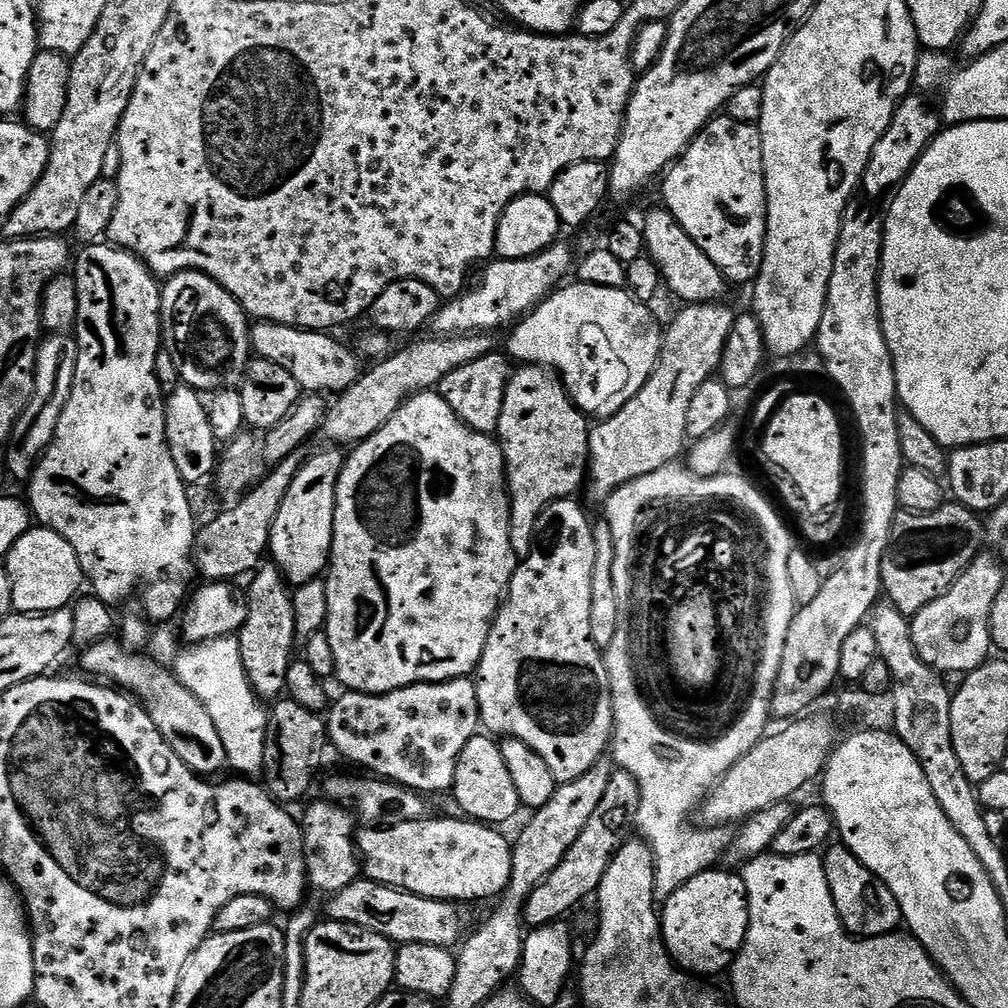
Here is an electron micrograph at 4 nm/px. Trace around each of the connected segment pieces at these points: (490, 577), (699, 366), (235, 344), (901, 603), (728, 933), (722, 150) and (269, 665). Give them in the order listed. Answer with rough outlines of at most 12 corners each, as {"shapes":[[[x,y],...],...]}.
{"shapes":[[[439,391],[347,453],[337,681],[468,678],[516,572],[504,451]],[[689,304],[642,390],[588,434],[586,492],[685,455],[690,402],[737,318]],[[205,272],[167,277],[163,343],[220,391],[253,359],[248,313]],[[965,504],[897,511],[880,583],[907,618],[985,547]],[[700,872],[663,901],[681,969],[727,973],[748,933],[743,875]],[[717,115],[667,169],[663,207],[733,285],[768,229],[756,124]],[[261,563],[238,633],[257,696],[285,691],[298,643],[283,572]]]}

